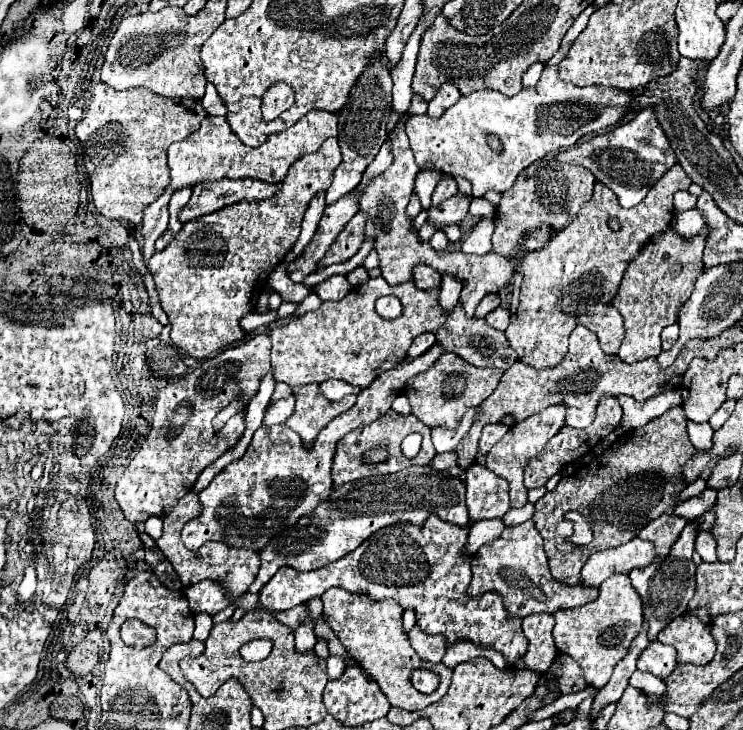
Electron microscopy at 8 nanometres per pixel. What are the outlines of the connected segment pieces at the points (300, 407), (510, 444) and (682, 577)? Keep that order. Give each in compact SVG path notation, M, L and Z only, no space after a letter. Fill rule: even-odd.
M304 385L300 389L292 389L292 395L296 397L294 413L288 417L286 425L294 429L304 447L314 445L314 437L340 413L348 411L356 403L356 395L346 395L340 401L328 401L318 385Z
M550 405L542 413L528 417L520 423L514 423L510 427L510 431L498 441L498 445L494 445L494 449L490 451L490 457L486 455L486 467L510 483L510 507L524 507L528 503L528 499L526 499L528 491L526 491L524 479L522 479L526 461L530 457L534 457L536 453L540 453L544 449L544 445L550 441L550 437L554 437L564 427L564 415L566 415L564 405Z
M694 522L687 523L680 537L673 545L670 553L670 559L660 563L660 565L648 565L648 567L636 568L630 571L630 581L634 585L634 589L640 593L642 603L644 603L644 617L650 623L650 642L654 637L674 619L680 617L686 611L686 605L690 601L690 597L694 595L694 573L696 573L696 565L702 559L698 557L698 553L694 553L694 542L698 528ZM694 559L694 563L692 563Z

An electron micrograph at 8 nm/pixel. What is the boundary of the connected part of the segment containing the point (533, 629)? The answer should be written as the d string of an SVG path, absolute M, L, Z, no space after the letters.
M538 613L522 619L522 633L528 639L528 651L524 655L524 661L530 669L542 675L552 665L558 653L552 639L552 629L554 629L554 617L546 613Z

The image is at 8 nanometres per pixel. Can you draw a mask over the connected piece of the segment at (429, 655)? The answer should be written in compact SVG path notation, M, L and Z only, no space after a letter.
M414 625L408 631L408 637L410 637L410 643L416 649L416 653L420 657L426 657L426 661L440 661L446 653L446 637L442 637L442 635L422 633L420 627Z

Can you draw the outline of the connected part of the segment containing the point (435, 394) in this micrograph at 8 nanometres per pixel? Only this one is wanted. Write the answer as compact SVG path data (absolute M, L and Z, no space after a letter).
M442 353L430 369L406 381L404 393L410 401L412 413L424 425L454 429L470 407L480 405L494 393L500 377L502 377L500 369L478 369L474 365L466 365L466 361L462 361L460 357L454 357L454 353Z

